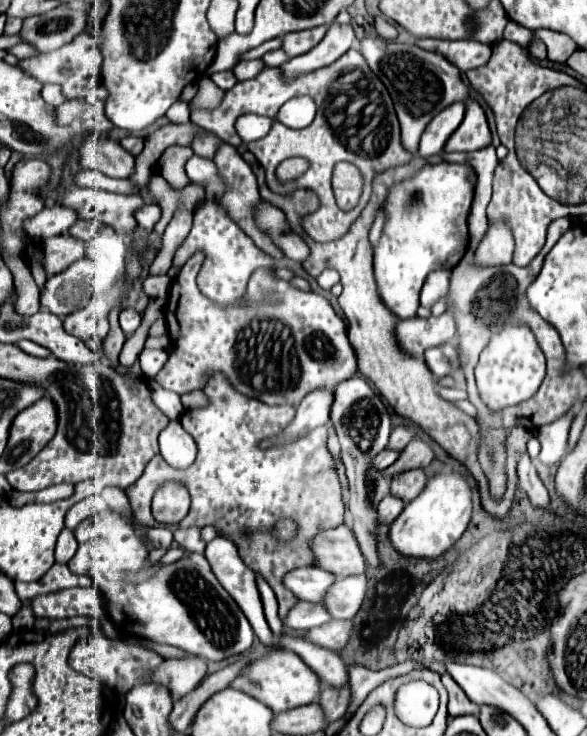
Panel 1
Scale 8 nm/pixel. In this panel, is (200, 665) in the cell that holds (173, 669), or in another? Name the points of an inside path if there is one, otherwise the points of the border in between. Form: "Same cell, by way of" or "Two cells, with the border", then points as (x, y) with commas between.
Same cell, by way of (187, 672)

